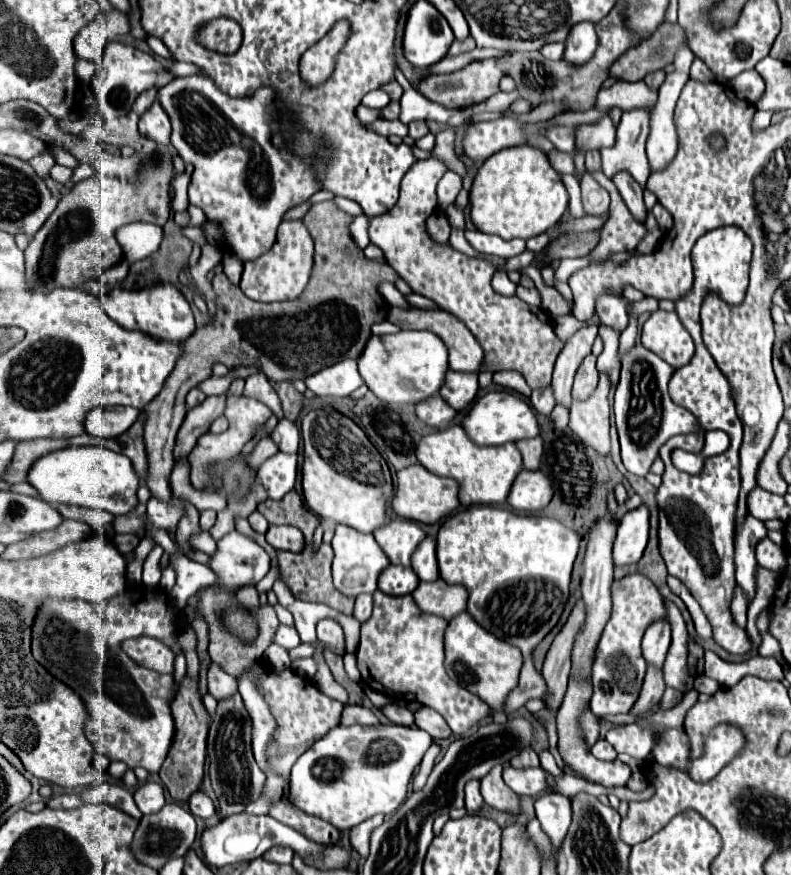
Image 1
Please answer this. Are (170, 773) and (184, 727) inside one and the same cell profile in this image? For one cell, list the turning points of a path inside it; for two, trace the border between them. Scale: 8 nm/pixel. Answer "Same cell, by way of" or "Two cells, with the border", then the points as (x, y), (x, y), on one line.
Same cell, by way of (177, 755)

